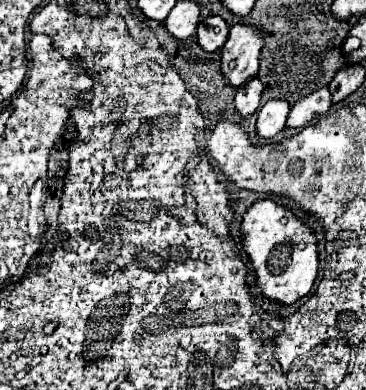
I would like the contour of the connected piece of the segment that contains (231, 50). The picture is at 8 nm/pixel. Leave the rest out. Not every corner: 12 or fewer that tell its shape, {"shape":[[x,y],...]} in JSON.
{"shape":[[230,27],[220,49],[232,87],[256,77],[264,33]]}

